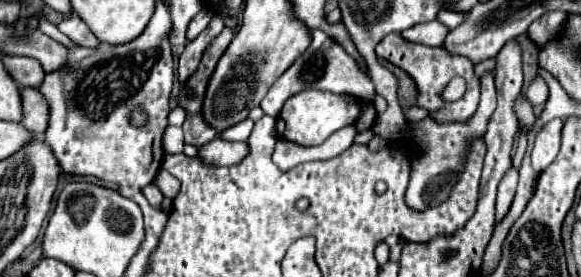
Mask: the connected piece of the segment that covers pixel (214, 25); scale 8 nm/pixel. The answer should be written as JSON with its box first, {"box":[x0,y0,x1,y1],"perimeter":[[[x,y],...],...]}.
{"box":[178,16,224,82],"perimeter":[[[214,16],[208,24],[208,28],[192,42],[186,44],[184,52],[180,54],[178,66],[180,66],[180,82],[184,82],[200,64],[200,58],[204,54],[204,48],[208,48],[212,44],[212,40],[224,30],[224,22],[220,22],[220,16]]]}

